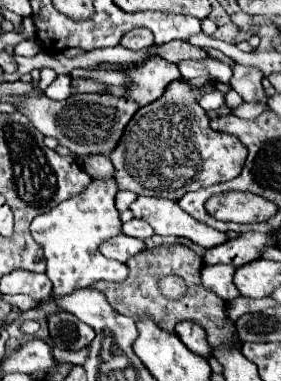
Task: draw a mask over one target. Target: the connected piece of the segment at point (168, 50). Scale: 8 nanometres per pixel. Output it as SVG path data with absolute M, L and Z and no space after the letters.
M170 41L162 47L158 47L158 51L154 55L160 55L164 57L166 61L180 61L180 59L204 59L204 57L210 57L206 49L202 47L196 47L188 41Z

